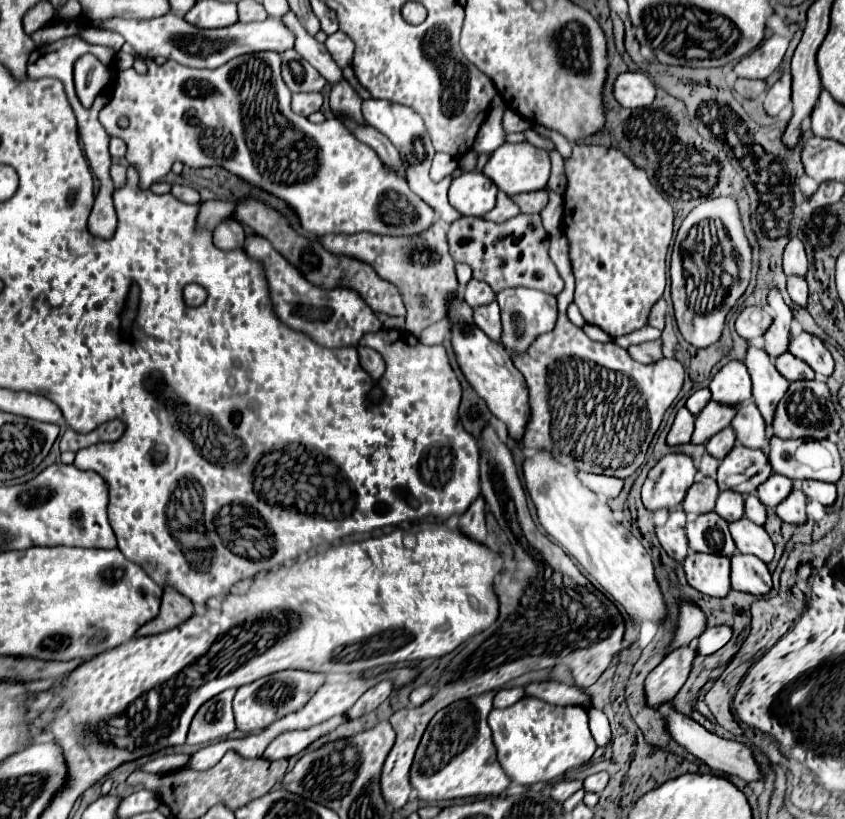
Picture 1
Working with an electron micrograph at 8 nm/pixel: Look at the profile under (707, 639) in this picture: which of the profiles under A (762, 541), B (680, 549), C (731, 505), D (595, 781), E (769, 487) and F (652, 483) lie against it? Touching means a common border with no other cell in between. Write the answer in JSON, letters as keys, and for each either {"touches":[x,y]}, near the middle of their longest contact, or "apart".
{"A":"apart","B":"apart","C":"apart","D":"apart","E":"apart","F":"apart"}

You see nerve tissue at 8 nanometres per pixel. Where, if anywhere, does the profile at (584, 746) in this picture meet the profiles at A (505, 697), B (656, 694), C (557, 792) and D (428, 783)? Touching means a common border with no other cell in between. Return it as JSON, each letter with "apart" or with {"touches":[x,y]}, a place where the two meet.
{"A":{"touches":[511,704]},"B":"apart","C":{"touches":[555,780]},"D":{"touches":[495,746]}}

